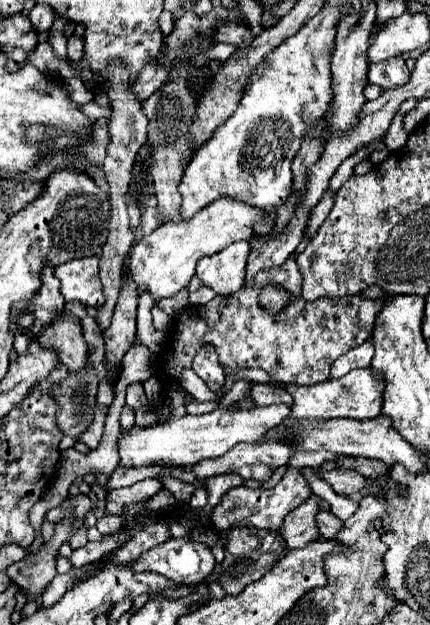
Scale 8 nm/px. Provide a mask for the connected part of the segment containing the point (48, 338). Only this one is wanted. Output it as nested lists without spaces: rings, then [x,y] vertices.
[[[58,318],[44,332],[38,334],[42,344],[52,344],[60,348],[60,360],[70,370],[70,374],[80,374],[88,366],[88,346],[84,342],[78,318]]]

